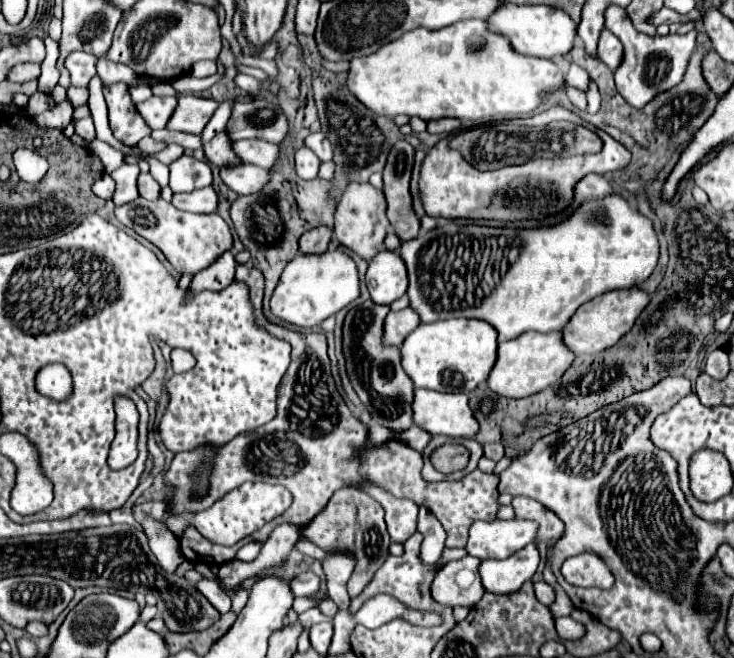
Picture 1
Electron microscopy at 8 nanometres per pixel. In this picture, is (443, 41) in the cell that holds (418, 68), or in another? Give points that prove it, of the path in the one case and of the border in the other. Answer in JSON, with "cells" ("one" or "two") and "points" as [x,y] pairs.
{"cells":"one","points":[[434,55]]}

